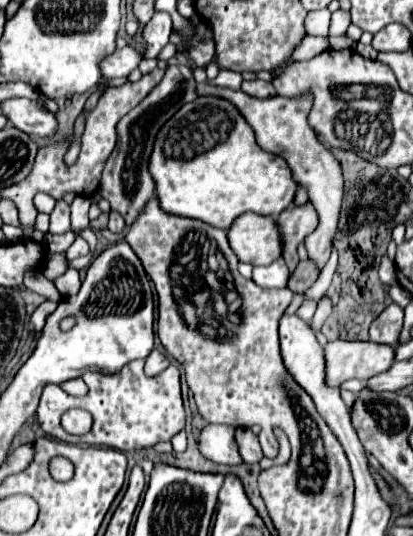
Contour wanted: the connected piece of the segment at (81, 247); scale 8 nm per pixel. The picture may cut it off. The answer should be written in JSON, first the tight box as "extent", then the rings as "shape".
{"extent":[67,236,89,260],"shape":[[[77,236],[77,240],[71,244],[71,248],[67,250],[67,258],[69,260],[73,260],[73,258],[77,258],[77,256],[85,256],[89,252],[89,246],[87,246],[87,242],[83,240],[83,238],[79,238]]]}

